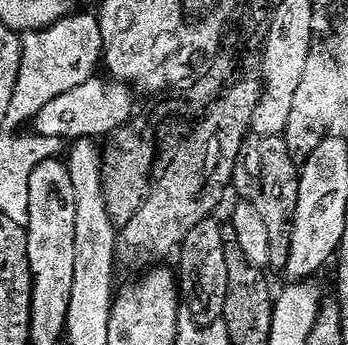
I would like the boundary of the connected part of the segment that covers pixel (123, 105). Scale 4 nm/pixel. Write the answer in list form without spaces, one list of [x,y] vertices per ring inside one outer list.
[[[102,78],[90,79],[85,81],[85,85],[77,85],[73,89],[69,89],[67,93],[61,93],[59,97],[53,97],[53,101],[49,101],[49,105],[45,105],[45,109],[41,109],[41,113],[35,115],[33,120],[34,134],[64,141],[74,141],[100,137],[99,135],[107,137],[114,133],[118,127],[124,127],[136,114],[135,99],[131,96],[133,94],[132,88],[128,84],[108,81],[106,78],[103,78],[103,80]]]

